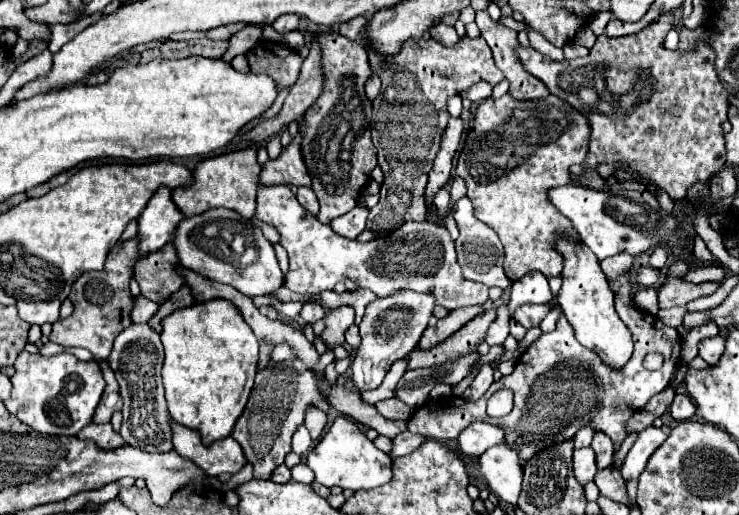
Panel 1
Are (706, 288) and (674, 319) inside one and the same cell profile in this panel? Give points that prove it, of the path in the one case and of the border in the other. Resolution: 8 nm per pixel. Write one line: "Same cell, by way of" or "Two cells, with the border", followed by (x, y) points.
Two cells, with the border (660, 309), (669, 309), (674, 307), (685, 308)

